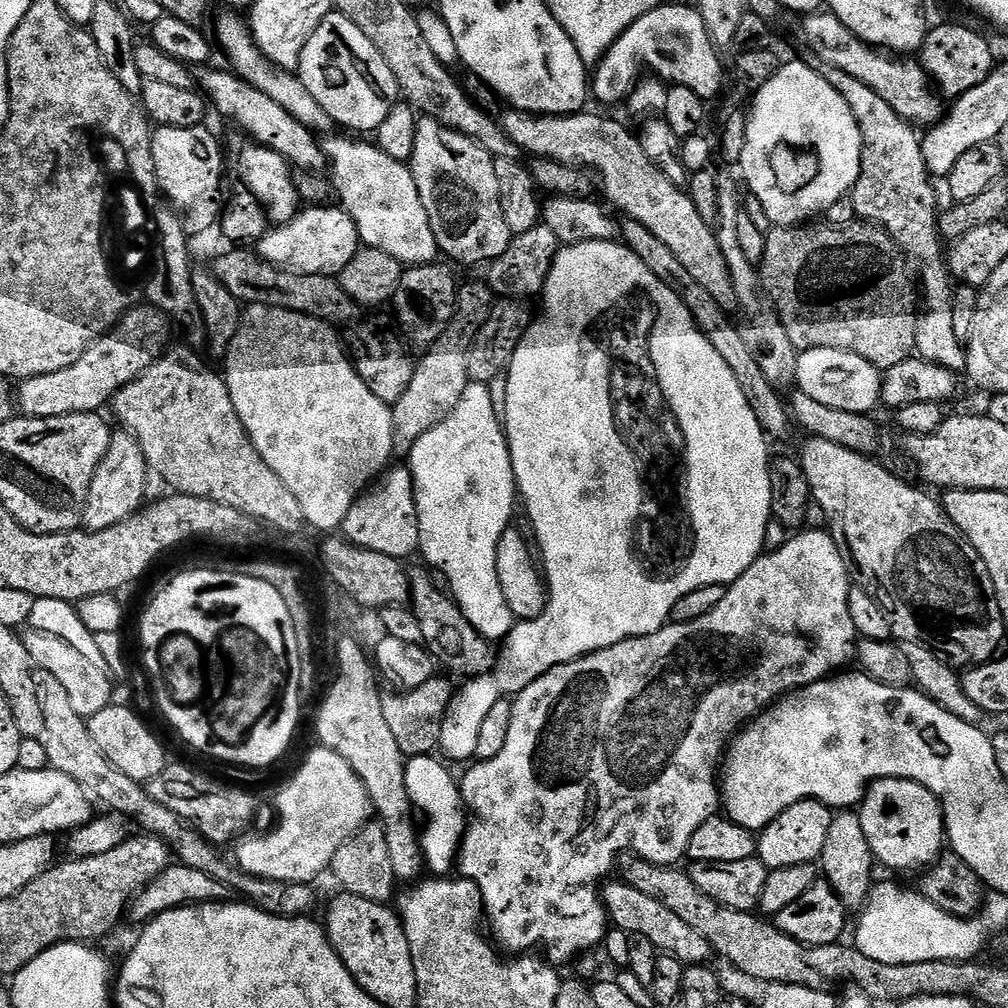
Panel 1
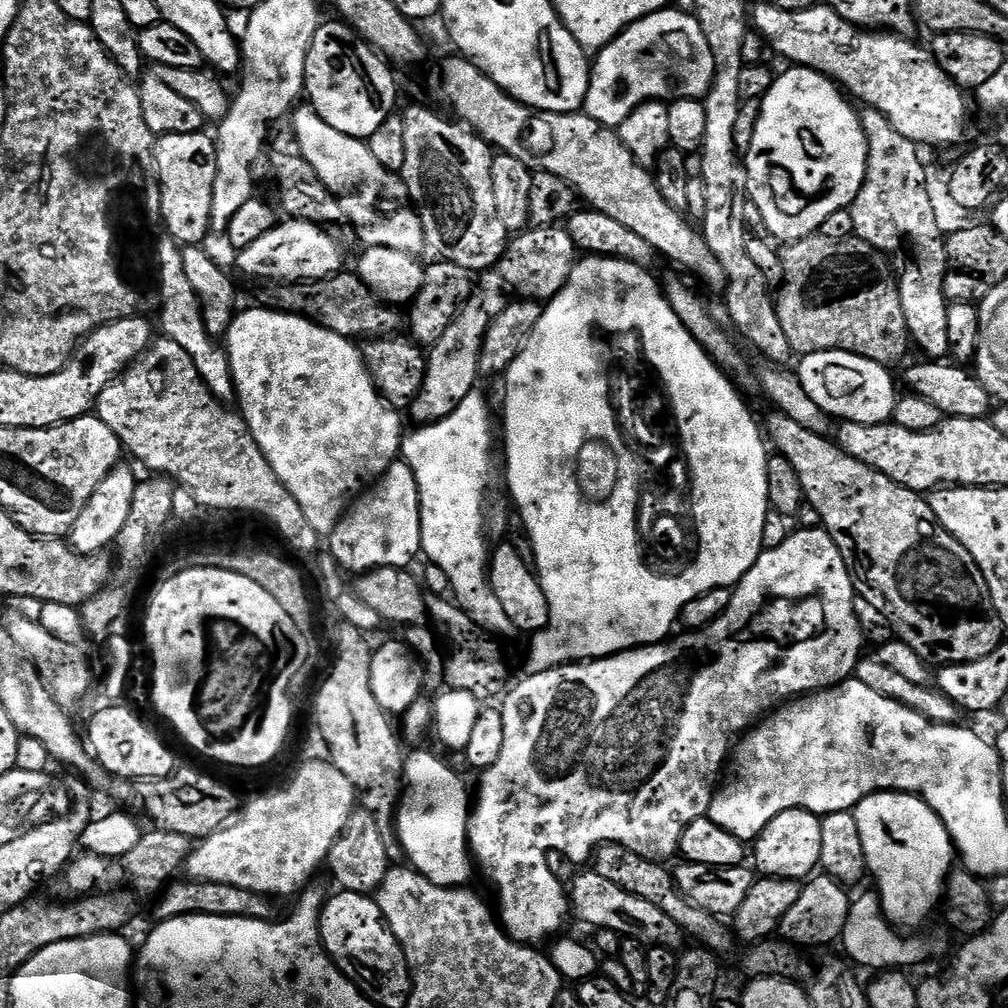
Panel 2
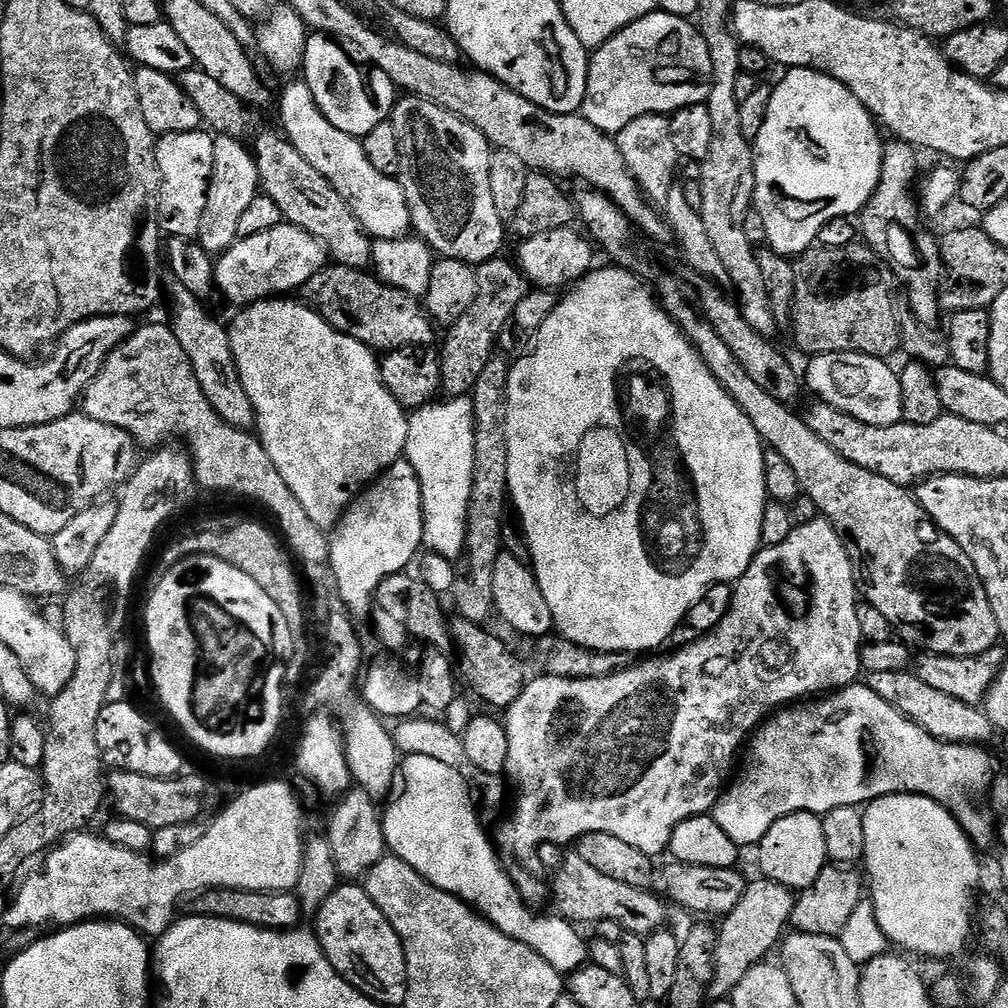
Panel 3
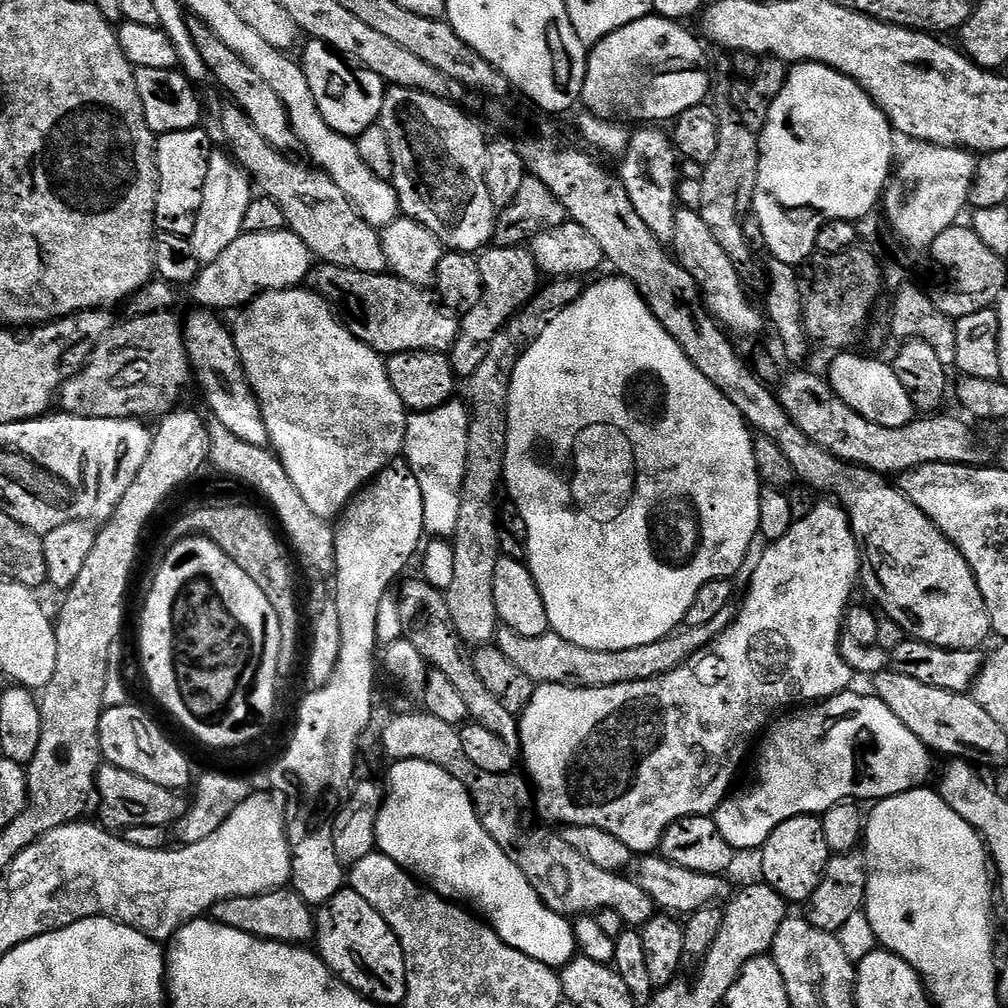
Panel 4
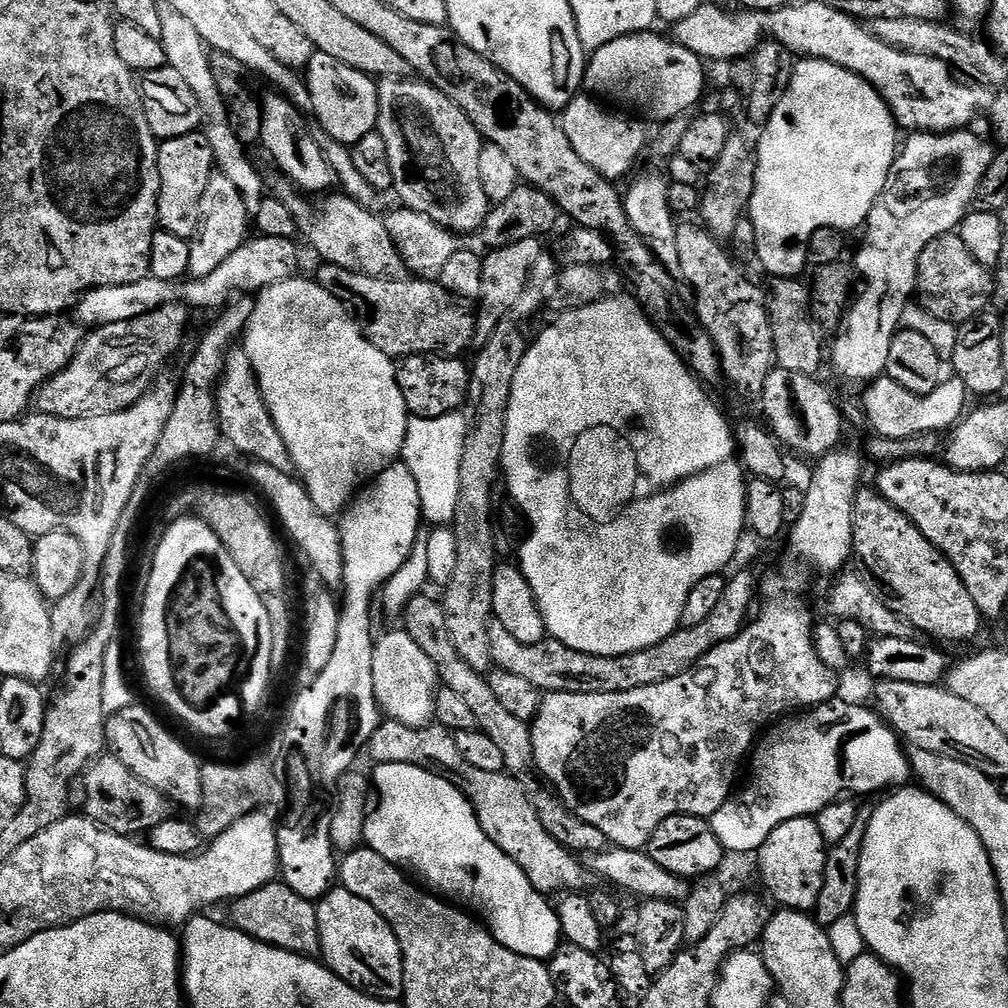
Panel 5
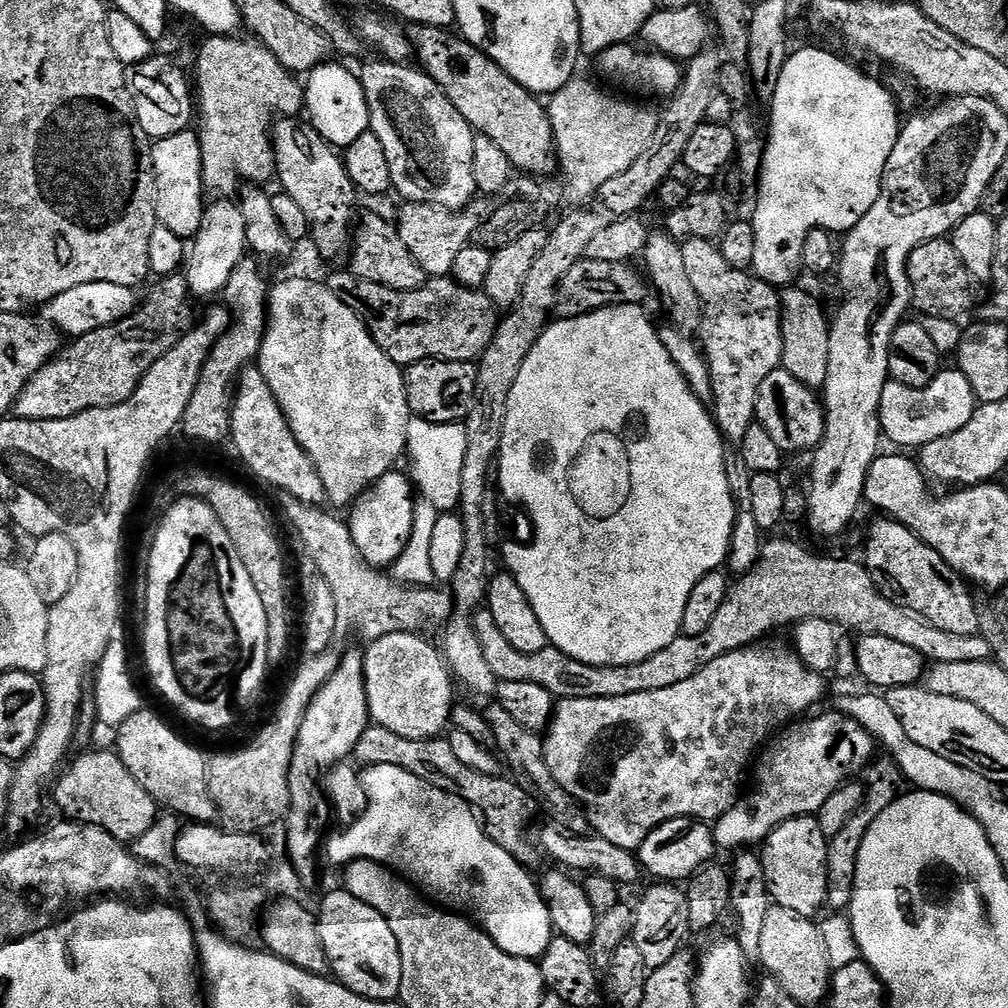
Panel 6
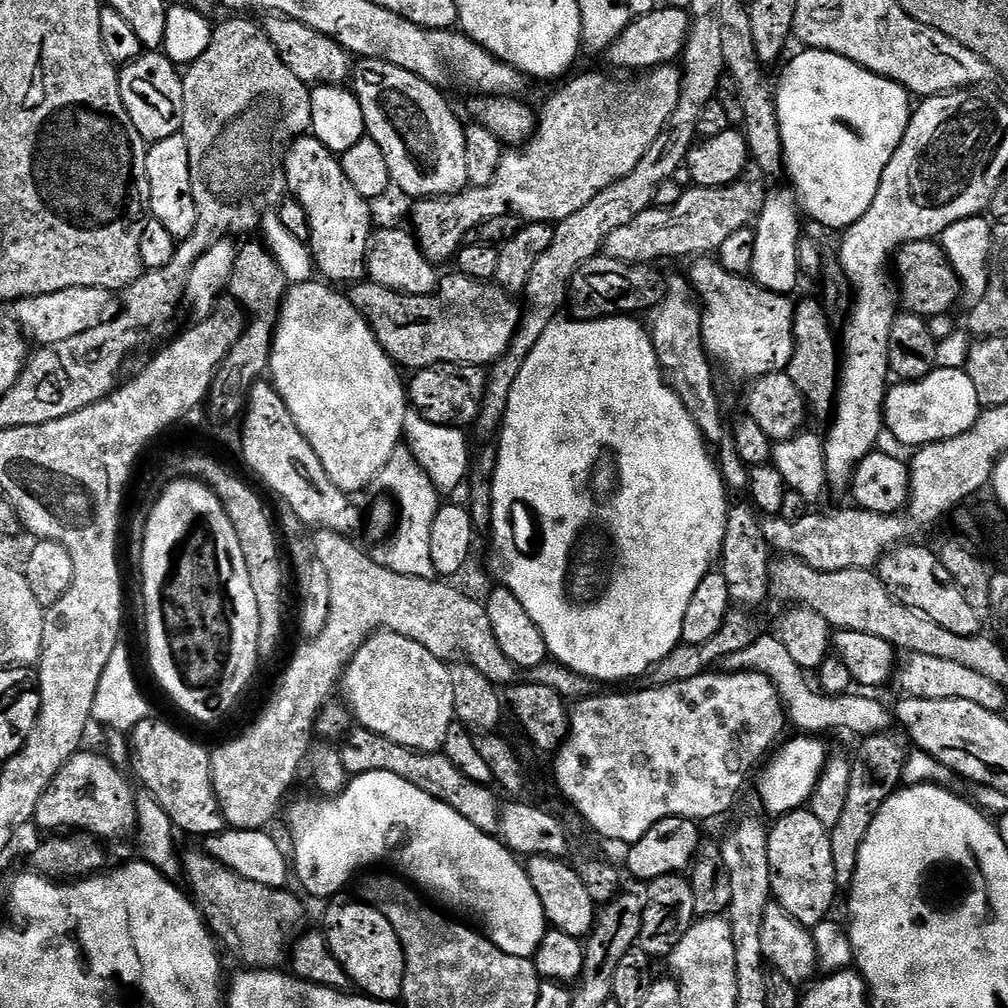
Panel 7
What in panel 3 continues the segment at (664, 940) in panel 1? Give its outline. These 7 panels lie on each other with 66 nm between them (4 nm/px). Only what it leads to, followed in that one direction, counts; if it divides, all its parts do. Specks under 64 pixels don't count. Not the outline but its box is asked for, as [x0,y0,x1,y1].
[550,850,668,938]

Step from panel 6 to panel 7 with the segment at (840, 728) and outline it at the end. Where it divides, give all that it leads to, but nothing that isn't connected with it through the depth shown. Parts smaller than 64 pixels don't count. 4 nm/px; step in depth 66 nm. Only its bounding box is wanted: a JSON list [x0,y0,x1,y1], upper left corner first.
[760,734,830,818]

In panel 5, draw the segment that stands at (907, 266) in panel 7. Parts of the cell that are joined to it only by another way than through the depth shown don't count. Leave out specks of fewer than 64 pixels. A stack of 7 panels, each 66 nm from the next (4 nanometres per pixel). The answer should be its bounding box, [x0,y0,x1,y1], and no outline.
[915,232,996,326]

